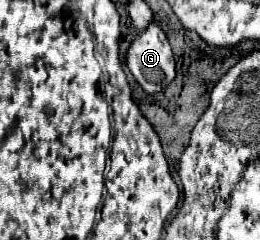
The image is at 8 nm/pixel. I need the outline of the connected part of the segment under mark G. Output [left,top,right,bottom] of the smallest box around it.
[125,21,175,93]

